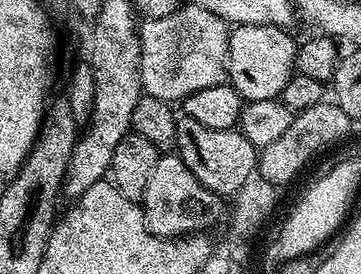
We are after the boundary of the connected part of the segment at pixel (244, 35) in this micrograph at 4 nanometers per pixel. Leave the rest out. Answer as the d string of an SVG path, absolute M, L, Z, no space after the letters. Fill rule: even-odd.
M237 24L228 34L227 79L245 101L277 99L296 72L296 45L288 28L273 24Z

